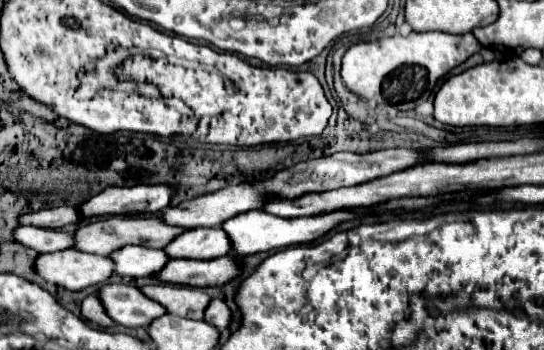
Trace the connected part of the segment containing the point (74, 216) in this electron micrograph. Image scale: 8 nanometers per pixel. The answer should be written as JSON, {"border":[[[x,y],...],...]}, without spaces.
{"border":[[[62,205],[62,207],[52,207],[52,209],[38,209],[32,213],[22,213],[18,215],[18,223],[20,225],[34,225],[34,227],[50,227],[50,229],[58,229],[70,223],[78,223],[82,221],[82,217],[76,213],[76,207],[70,205]]]}

